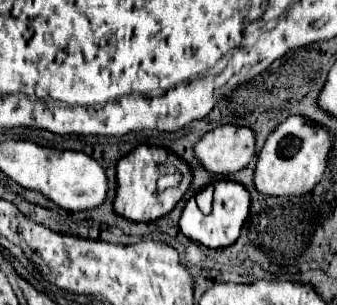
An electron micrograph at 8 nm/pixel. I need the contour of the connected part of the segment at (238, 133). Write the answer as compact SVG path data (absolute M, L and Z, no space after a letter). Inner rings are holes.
M223 125L205 133L195 143L193 155L205 171L231 175L255 157L255 135L247 127Z

